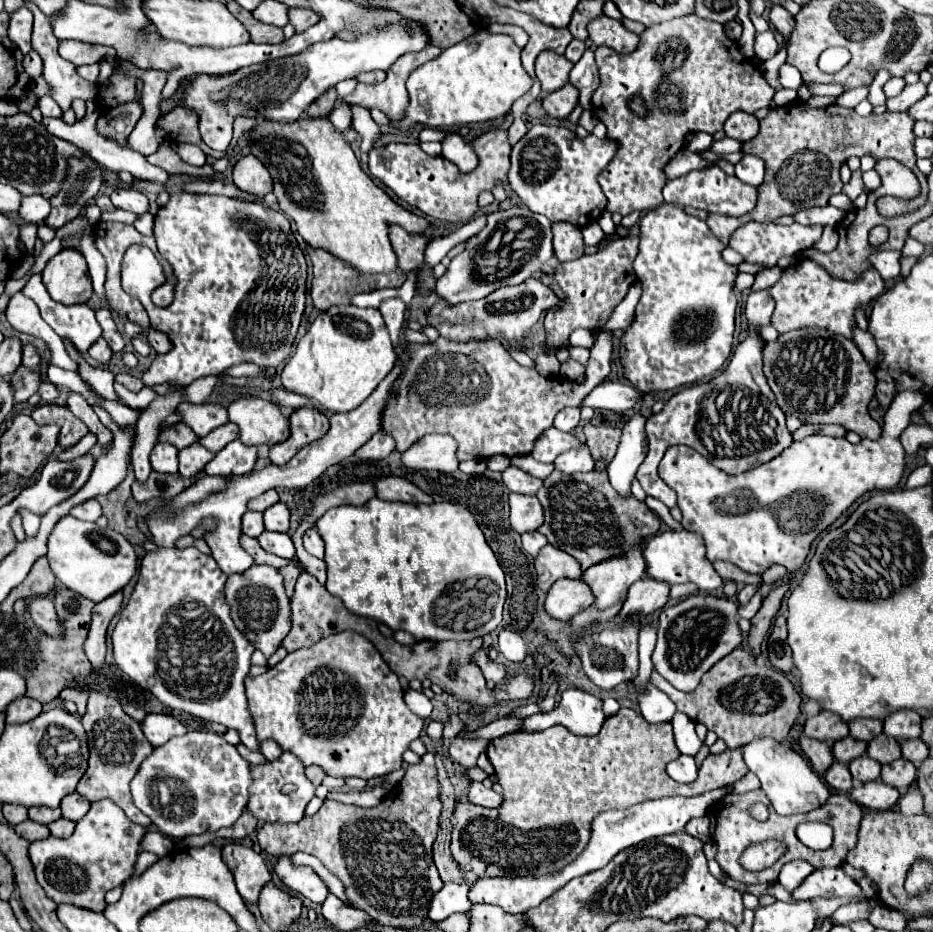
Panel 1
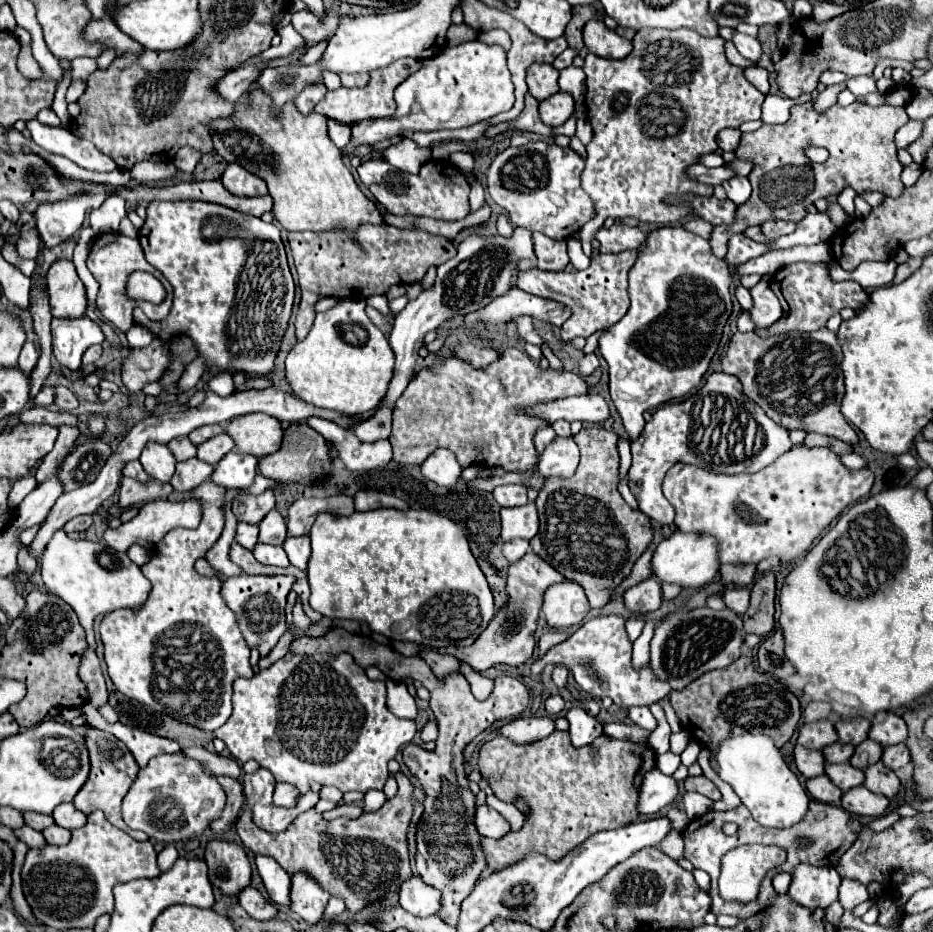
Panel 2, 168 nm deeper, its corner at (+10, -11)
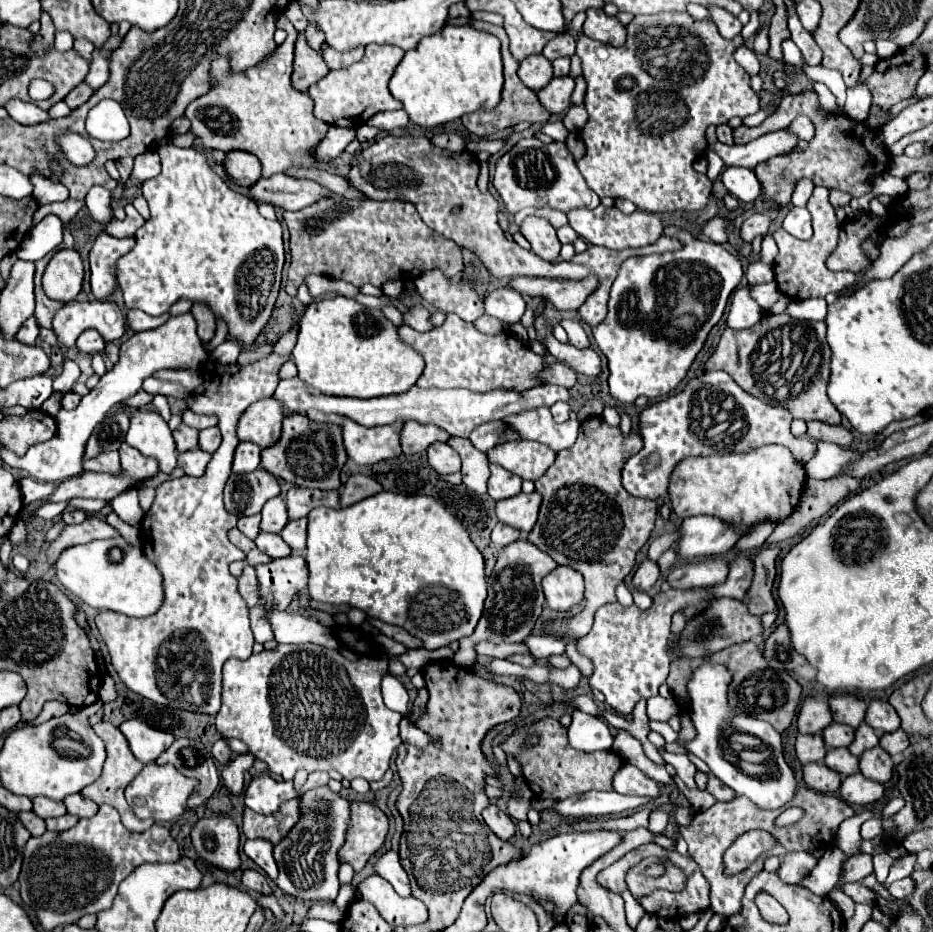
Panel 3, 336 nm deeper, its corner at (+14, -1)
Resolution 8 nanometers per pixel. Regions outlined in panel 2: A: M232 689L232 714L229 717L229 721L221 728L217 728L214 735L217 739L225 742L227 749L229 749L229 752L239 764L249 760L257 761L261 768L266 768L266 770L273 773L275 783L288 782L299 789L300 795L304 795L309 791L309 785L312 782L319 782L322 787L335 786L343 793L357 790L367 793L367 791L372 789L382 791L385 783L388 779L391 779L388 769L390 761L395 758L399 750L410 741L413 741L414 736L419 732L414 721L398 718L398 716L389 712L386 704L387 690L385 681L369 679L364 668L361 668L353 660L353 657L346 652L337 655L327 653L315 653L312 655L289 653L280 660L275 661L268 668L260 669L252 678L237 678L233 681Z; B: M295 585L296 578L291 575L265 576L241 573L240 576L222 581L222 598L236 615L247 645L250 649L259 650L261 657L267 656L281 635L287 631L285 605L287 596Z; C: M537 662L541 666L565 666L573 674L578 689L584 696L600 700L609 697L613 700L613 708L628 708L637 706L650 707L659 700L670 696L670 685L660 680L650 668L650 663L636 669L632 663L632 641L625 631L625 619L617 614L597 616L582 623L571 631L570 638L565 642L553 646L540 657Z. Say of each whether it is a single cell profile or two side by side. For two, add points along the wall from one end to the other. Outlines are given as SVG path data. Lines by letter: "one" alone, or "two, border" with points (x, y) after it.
A: one
B: one
C: one

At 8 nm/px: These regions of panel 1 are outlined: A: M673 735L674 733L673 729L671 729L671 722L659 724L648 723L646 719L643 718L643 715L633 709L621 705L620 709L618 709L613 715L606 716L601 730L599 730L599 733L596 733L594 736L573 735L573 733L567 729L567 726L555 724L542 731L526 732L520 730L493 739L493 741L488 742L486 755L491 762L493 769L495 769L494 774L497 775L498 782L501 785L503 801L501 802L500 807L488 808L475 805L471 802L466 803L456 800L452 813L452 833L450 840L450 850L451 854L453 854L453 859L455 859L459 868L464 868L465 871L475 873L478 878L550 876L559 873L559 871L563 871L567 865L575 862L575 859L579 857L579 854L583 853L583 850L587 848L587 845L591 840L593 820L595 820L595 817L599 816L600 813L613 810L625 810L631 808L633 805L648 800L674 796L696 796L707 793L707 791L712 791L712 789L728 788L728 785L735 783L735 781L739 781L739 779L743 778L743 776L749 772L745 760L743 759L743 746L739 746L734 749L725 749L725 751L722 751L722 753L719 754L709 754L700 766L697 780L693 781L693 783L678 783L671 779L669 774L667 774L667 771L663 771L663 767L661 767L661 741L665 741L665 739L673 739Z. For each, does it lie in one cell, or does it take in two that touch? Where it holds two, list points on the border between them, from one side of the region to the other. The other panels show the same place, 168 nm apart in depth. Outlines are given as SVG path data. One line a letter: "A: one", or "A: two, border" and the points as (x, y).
A: one

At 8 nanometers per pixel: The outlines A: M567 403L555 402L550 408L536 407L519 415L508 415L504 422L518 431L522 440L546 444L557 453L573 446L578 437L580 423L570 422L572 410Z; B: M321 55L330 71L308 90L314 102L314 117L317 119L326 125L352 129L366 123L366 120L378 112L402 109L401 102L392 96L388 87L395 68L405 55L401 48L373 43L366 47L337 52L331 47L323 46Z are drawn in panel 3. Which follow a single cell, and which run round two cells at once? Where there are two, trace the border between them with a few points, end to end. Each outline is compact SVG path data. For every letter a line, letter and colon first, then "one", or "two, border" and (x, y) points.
A: two, border (550, 408), (550, 414), (558, 422), (569, 422)
B: two, border (364, 47), (363, 54), (357, 61), (348, 66), (330, 70)

